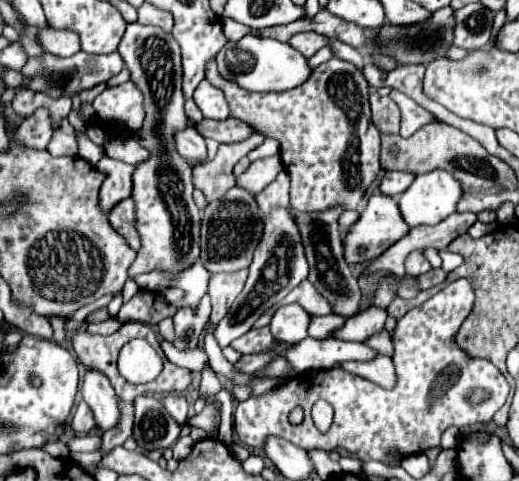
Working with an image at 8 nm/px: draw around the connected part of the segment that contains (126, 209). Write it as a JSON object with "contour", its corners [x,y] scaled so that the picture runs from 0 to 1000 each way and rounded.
{"contour":[[[237,416],[237,424],[225,424],[225,432],[218,432],[218,441],[210,441],[210,462],[222,478],[229,478],[245,499],[249,511],[268,520],[272,499],[260,482],[260,424],[256,416]]]}

